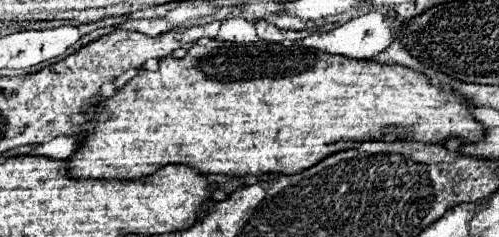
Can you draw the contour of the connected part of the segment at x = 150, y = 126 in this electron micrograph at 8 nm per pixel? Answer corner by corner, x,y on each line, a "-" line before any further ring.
205,40
205,44
191,44
185,58
165,56
165,60
159,60
159,68
155,72
147,68
139,68
137,74
121,88
115,90
113,96
101,98
91,108
91,120
93,130
87,130
79,136
77,150
67,158
69,164
69,178
73,180
85,180
85,178
143,178
153,174
157,168
165,164
185,164
189,168
199,170
201,174
225,174
225,176
261,176
261,174
297,174
325,156
339,152
343,148
335,148
337,142
345,144
361,144
365,140
417,140
417,142
443,142
449,136
463,138
467,142
477,142
483,136
483,124
477,122
471,114
471,106
467,100
463,100
459,94
447,94
441,88
433,86
425,74
409,70
405,66
391,66
391,64
379,64
373,60
355,60
345,56
327,54
313,48
301,48
301,46
283,46
283,44
269,44
269,42
253,42
253,44
235,44
235,42
219,42
219,40

